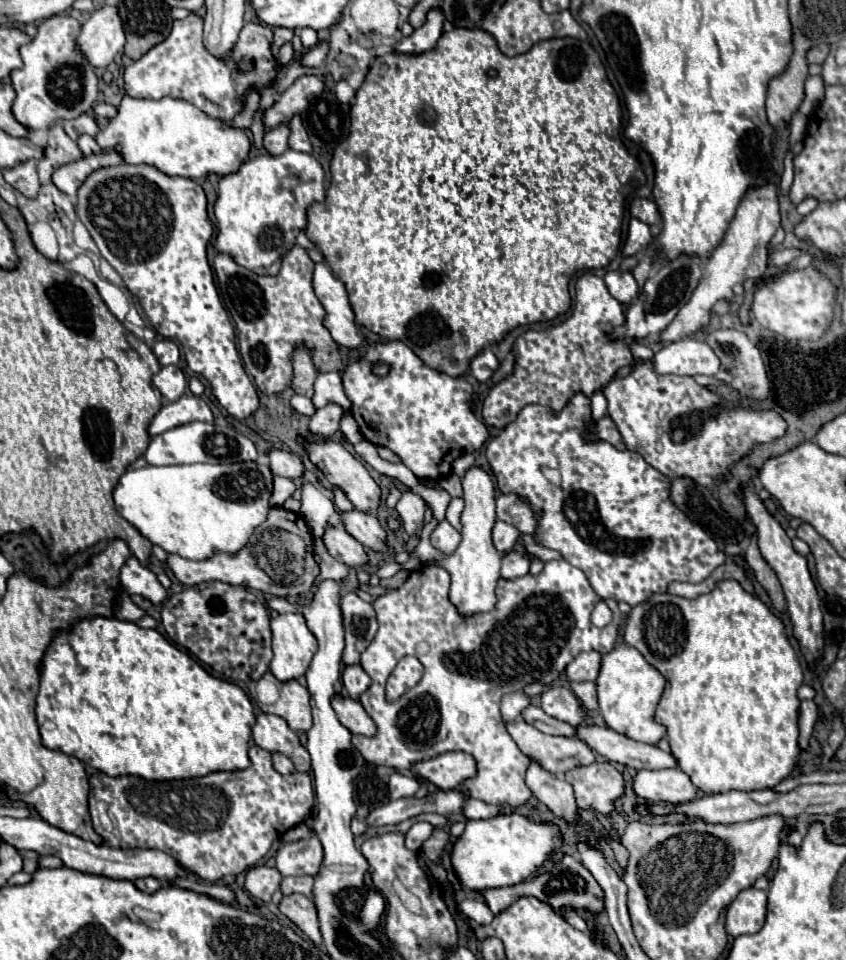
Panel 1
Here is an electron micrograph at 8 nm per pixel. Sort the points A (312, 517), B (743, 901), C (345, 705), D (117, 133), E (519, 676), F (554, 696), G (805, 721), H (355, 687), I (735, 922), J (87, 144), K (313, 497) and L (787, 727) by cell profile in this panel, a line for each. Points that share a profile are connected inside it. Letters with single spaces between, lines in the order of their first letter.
A K
B I
C
D
E
F
G
H
J
L

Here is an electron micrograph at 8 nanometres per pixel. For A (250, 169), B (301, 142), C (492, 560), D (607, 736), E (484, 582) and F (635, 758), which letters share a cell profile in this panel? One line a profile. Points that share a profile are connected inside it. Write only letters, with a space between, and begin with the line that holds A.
A
B
C E
D F

